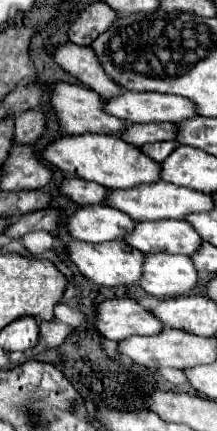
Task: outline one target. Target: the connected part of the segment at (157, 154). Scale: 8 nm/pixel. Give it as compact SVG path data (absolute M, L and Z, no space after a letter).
M155 142L149 146L141 146L141 150L155 162L165 162L165 158L175 150L175 146L175 142Z

